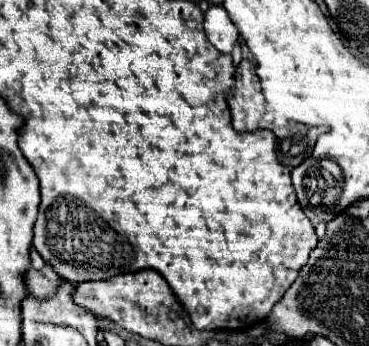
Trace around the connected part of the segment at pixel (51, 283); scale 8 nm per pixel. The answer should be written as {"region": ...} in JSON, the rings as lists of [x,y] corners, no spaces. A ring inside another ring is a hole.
{"region":[[[45,265],[43,269],[33,269],[33,267],[29,267],[29,269],[23,273],[23,279],[25,279],[27,289],[29,289],[31,295],[35,295],[35,297],[53,295],[53,291],[57,289],[57,283],[59,283],[59,275],[57,275],[49,265]]]}

